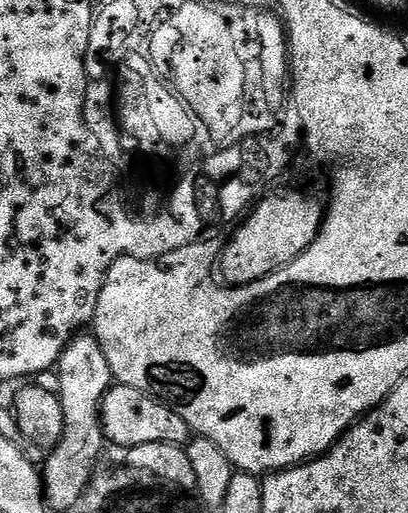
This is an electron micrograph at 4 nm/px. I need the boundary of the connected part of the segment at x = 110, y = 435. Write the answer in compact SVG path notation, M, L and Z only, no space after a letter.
M117 383L110 387L101 402L101 428L105 430L105 438L120 449L128 449L135 445L147 445L150 441L163 441L167 445L185 445L191 438L187 421L179 417L179 413L167 403L162 403L153 395L135 389L131 385Z

